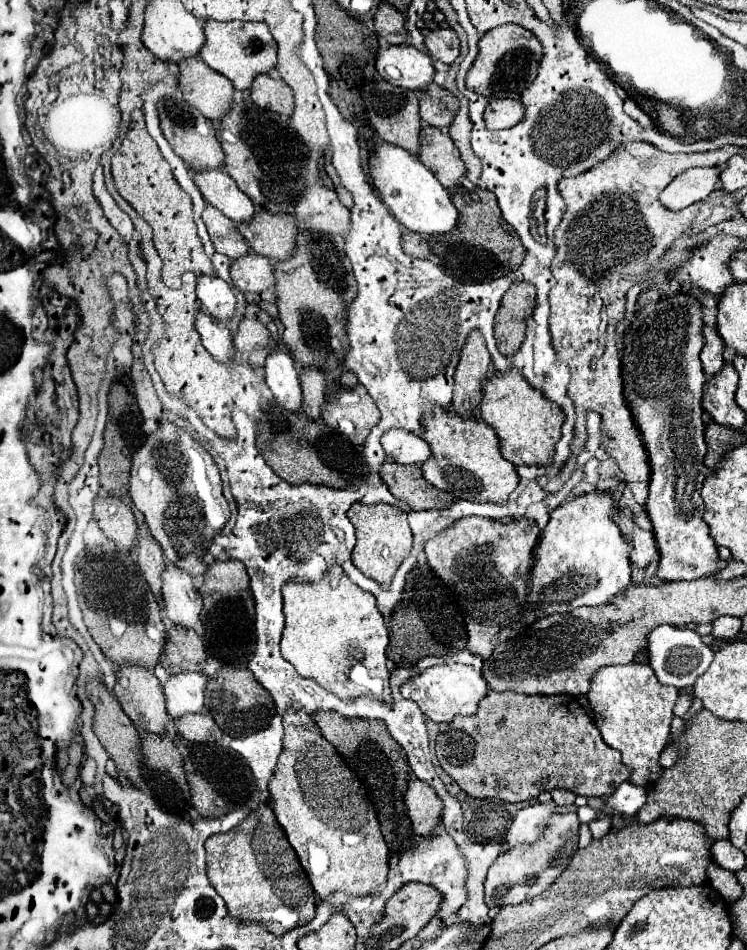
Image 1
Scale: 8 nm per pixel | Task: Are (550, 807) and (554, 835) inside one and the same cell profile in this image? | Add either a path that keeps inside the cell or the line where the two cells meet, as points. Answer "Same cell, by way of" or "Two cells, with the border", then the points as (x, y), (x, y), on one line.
Two cells, with the border (502, 853), (511, 851), (521, 844), (536, 844), (539, 841), (542, 829), (547, 826), (549, 820), (555, 814), (559, 814)

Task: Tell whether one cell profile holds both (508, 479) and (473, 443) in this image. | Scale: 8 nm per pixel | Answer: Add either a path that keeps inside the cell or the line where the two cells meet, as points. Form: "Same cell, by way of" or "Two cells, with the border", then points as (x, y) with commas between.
Same cell, by way of (505, 481), (488, 472)

